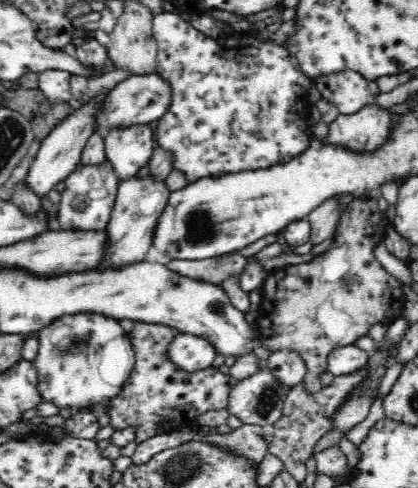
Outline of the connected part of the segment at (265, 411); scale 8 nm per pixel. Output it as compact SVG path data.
M269 369L264 372L256 372L256 375L238 382L228 397L230 415L238 417L245 425L261 425L269 429L280 417L284 399L287 399L289 388L281 386L279 380L275 380Z

